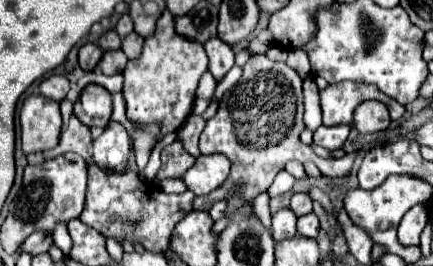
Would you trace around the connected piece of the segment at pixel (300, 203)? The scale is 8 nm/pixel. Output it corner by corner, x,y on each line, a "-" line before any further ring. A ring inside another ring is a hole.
295,193
291,197
291,211
301,217
301,215
307,215
311,213
311,197
307,193

